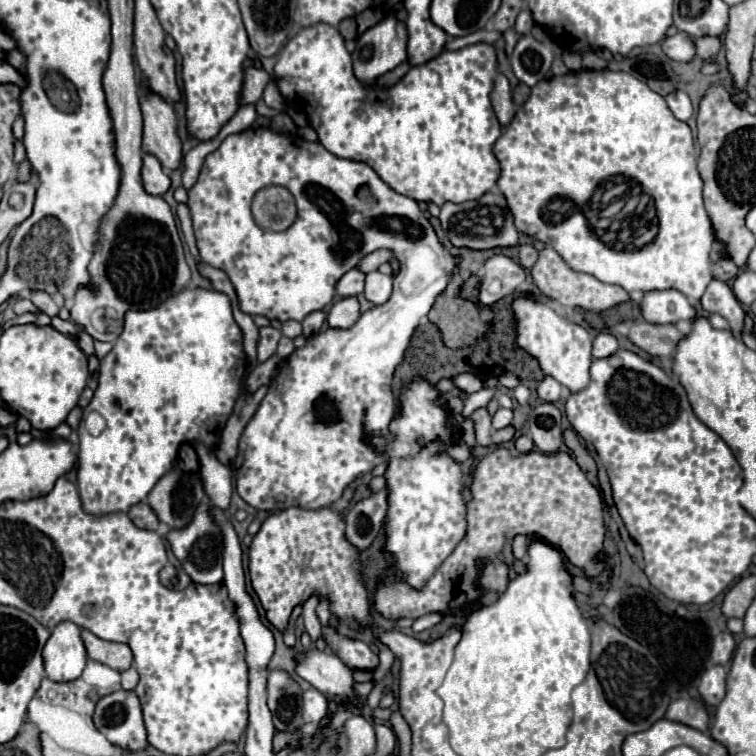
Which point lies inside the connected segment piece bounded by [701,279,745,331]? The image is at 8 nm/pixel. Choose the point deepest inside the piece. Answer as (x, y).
(718, 298)

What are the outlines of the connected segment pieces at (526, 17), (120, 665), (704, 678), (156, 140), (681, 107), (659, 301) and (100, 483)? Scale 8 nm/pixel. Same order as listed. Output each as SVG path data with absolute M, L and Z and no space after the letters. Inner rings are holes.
M523 9L521 13L519 13L519 17L517 17L517 23L515 23L515 31L519 33L519 35L523 35L523 33L529 33L531 29L533 29L533 15L531 15L531 11L529 9Z
M87 629L81 633L81 639L85 643L89 659L93 659L97 663L103 663L103 665L109 665L115 671L125 671L125 669L131 667L133 655L131 655L131 649L127 645L103 641Z
M711 665L699 679L699 693L705 705L719 705L725 697L725 679L727 669L723 665Z
M143 89L139 93L143 111L143 151L155 155L163 167L175 171L181 165L183 151L173 105L167 105L161 97L147 97Z
M679 91L679 93L671 93L671 97L665 97L667 105L671 109L671 113L679 119L679 121L689 121L689 117L693 115L693 107L691 101L687 97L687 93Z
M675 289L667 291L655 291L655 293L645 293L645 299L641 303L641 313L647 323L657 323L657 325L667 325L667 323L677 323L677 321L691 321L697 317L695 307L683 297L683 293Z
M187 289L159 305L159 309L127 311L125 329L115 341L111 353L101 359L99 387L91 403L85 407L85 411L101 413L107 427L97 437L89 435L83 425L77 429L77 485L85 513L97 517L127 513L135 503L145 501L155 481L173 467L179 441L191 441L191 445L203 443L215 449L219 443L219 429L223 429L231 415L243 377L245 357L241 347L241 329L233 319L227 295L211 289Z

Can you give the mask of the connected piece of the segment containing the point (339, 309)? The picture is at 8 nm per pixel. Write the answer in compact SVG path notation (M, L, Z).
M345 297L341 301L337 301L329 315L327 315L327 323L333 329L349 329L351 325L355 325L355 321L359 319L359 303L355 297Z

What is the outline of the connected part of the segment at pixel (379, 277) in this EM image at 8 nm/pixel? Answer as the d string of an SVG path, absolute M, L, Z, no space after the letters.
M371 271L367 273L367 281L365 281L365 297L373 305L383 305L391 297L391 285L393 279L389 275L381 271Z

